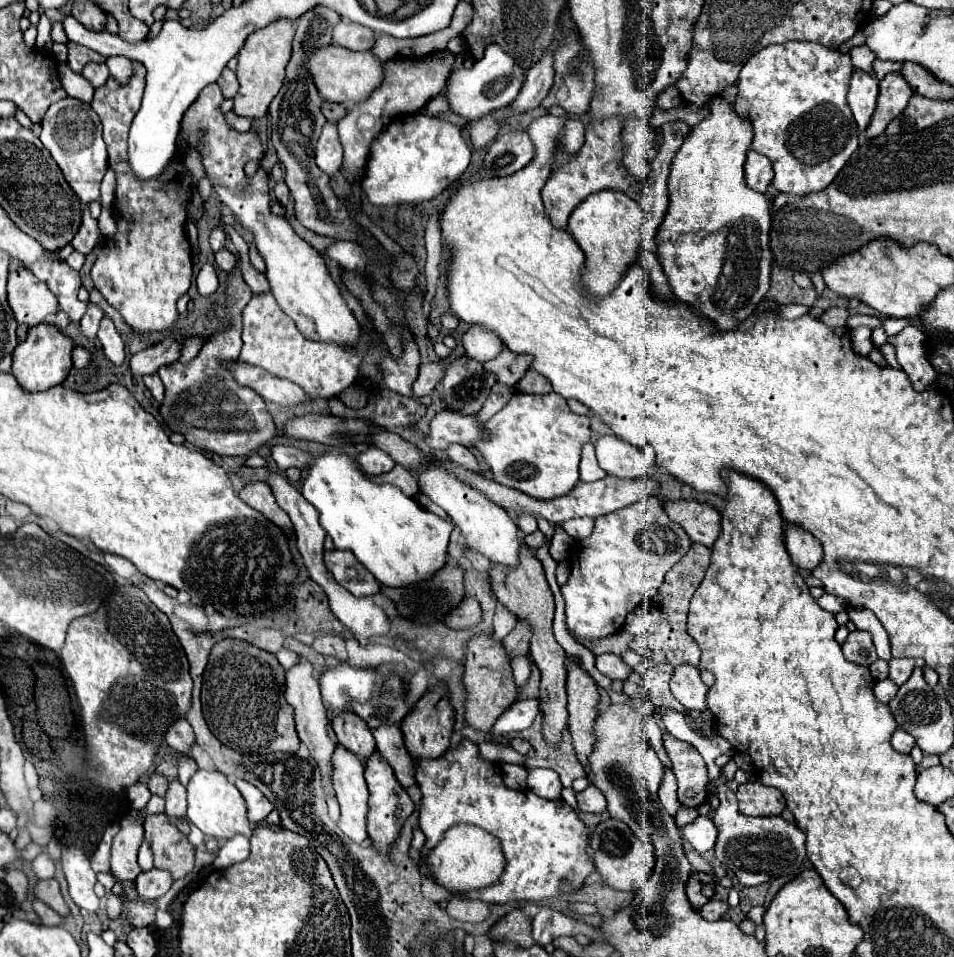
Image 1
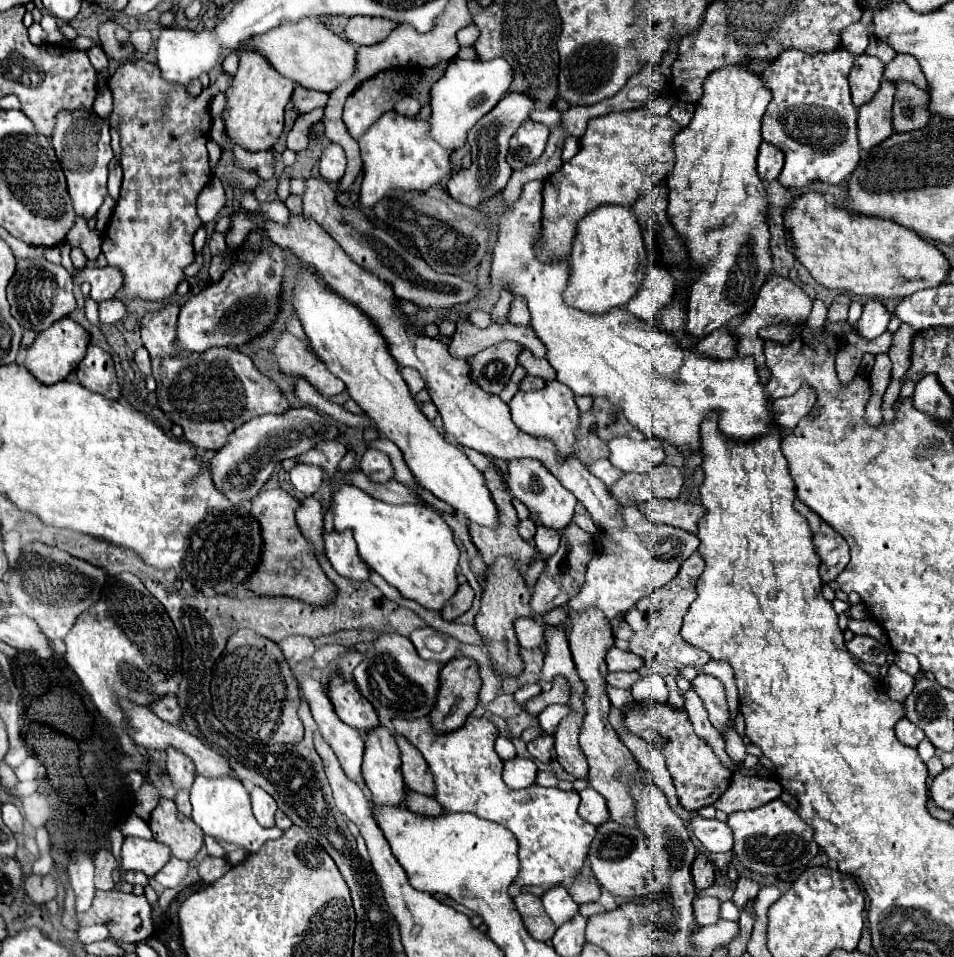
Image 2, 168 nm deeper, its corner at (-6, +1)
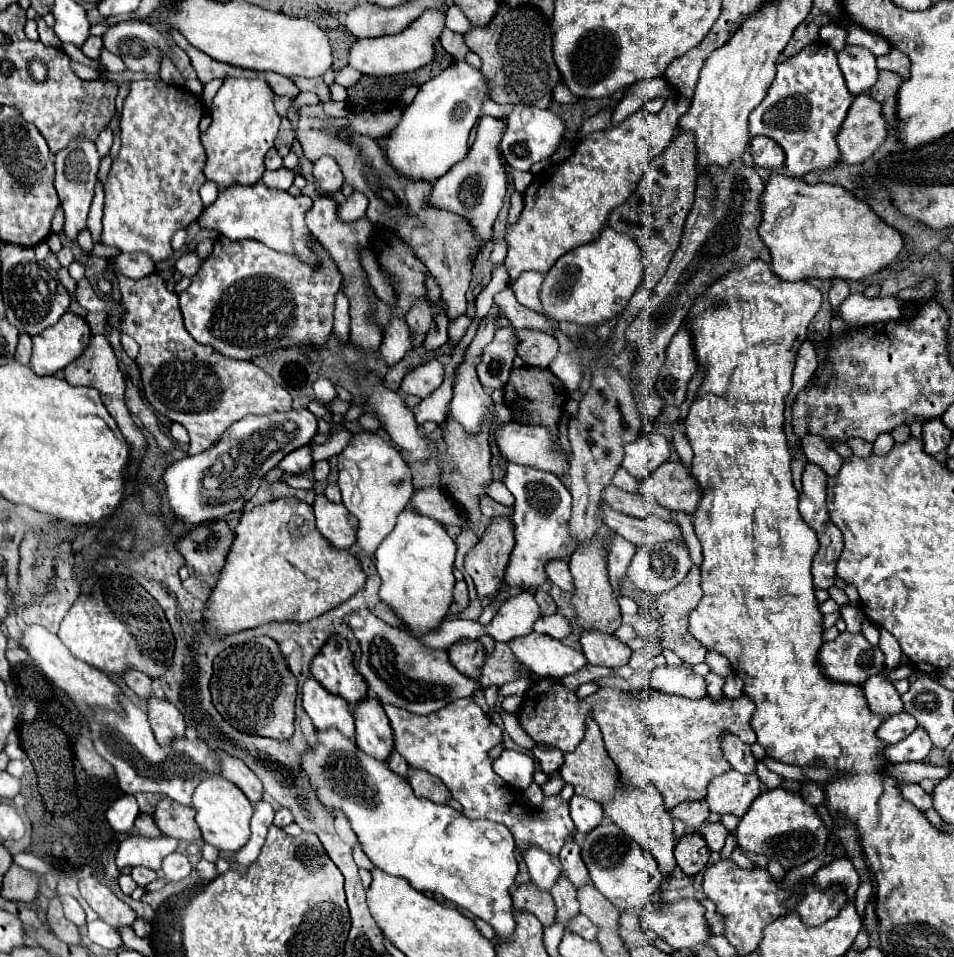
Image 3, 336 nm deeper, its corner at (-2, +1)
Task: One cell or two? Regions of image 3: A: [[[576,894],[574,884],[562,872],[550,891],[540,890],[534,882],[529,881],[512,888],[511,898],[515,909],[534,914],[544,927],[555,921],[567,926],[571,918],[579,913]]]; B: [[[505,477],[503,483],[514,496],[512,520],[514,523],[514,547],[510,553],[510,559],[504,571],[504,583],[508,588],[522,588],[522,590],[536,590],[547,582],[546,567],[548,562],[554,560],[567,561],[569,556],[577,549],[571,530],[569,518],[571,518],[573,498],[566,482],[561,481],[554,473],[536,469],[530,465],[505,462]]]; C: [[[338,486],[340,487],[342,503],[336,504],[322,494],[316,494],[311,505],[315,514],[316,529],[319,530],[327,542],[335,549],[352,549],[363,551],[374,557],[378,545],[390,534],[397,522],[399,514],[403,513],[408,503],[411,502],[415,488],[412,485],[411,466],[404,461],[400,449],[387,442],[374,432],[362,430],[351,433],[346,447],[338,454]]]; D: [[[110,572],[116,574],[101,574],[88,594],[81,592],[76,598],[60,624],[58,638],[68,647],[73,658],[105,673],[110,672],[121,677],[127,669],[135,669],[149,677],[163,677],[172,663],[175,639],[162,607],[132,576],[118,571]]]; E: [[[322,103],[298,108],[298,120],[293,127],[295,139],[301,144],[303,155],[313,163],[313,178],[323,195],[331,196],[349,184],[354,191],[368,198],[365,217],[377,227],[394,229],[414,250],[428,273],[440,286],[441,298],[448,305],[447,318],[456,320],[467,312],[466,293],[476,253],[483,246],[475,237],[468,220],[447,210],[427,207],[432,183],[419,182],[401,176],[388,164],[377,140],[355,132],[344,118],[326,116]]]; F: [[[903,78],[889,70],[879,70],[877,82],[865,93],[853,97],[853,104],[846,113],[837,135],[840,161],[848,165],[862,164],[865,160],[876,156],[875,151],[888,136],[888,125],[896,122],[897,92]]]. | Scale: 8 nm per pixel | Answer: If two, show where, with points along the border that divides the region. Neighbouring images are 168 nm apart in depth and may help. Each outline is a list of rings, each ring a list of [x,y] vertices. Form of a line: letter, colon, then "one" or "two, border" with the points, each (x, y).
A: two, border (550, 891), (549, 893), (556, 908), (555, 920)
B: one
C: two, border (340, 503), (357, 520), (355, 546)
D: one
E: two, border (313, 163), (320, 156), (329, 155), (339, 167), (345, 183)
F: two, border (864, 93), (872, 97), (879, 104), (883, 119), (887, 125)

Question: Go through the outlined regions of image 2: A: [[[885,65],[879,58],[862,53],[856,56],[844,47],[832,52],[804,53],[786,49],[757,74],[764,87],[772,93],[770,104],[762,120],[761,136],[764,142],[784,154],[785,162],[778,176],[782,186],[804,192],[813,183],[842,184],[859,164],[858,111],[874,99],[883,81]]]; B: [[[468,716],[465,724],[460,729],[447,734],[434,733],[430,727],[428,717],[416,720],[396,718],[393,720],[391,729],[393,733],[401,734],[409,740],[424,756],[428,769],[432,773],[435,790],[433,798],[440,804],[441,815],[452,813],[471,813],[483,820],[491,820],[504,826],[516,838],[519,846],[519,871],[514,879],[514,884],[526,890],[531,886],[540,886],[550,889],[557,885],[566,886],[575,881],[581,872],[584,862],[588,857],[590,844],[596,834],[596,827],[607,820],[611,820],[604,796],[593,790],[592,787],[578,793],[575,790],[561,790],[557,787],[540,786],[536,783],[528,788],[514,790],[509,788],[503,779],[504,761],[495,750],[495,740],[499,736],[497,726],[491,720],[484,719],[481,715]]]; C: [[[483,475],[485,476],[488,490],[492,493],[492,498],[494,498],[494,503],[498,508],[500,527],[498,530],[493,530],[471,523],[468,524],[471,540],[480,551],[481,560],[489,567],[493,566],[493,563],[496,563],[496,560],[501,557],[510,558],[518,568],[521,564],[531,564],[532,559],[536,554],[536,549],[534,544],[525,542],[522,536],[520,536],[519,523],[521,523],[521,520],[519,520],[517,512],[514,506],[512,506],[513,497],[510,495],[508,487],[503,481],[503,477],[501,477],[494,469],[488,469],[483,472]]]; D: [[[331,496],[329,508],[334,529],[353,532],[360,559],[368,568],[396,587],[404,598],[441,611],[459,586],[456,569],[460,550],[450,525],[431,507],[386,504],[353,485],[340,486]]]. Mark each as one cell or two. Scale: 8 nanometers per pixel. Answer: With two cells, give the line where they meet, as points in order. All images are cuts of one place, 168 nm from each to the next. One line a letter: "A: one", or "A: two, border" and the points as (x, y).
A: two, border (856, 56), (849, 69), (848, 86), (851, 100), (858, 109)
B: two, border (579, 793), (580, 801), (577, 813), (595, 827)
C: one
D: one

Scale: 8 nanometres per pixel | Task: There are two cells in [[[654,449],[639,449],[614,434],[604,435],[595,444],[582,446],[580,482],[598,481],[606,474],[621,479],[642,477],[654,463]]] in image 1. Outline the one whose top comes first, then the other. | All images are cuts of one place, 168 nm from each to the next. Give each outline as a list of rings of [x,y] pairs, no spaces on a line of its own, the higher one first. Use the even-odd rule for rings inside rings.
[[[614,434],[601,436],[595,442],[600,468],[621,479],[642,477],[654,463],[654,452],[654,449],[639,449]]]
[[[591,442],[582,446],[581,460],[579,466],[580,482],[598,481],[606,477],[606,471],[600,468],[595,455],[595,444]]]

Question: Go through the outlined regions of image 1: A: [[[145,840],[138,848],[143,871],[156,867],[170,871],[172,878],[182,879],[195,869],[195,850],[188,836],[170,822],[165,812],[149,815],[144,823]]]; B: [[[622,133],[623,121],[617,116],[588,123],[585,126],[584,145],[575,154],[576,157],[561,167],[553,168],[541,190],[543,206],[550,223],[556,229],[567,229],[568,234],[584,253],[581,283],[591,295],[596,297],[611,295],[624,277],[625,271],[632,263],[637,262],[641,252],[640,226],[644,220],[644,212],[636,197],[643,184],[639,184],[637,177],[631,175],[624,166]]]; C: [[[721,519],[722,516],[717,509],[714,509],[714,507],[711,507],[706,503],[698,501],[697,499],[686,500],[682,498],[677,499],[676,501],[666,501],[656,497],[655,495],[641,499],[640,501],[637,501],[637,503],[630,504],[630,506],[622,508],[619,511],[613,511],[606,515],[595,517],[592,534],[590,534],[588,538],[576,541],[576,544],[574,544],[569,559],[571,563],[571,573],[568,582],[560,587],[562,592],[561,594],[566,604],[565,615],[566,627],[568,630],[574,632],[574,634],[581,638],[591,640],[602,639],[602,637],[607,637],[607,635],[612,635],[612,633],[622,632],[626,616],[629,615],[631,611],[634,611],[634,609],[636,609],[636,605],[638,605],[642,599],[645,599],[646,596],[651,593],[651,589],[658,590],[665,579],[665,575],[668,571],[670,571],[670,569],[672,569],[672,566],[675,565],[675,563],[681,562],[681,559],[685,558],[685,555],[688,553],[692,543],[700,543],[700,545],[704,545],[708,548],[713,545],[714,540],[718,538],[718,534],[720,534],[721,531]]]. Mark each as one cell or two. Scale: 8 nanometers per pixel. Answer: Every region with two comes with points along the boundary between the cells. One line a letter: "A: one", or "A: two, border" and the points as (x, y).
A: two, border (144, 841), (149, 845), (152, 852), (154, 866)
B: two, border (635, 197), (615, 189), (604, 189), (590, 194), (571, 212), (566, 228)
C: two, border (662, 500), (662, 510), (673, 522), (676, 522), (681, 527), (692, 542)

